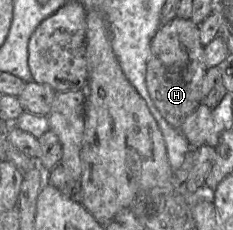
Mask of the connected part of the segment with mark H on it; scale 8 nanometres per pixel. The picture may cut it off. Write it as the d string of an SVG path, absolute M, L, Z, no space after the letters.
M175 17L158 29L150 44L146 85L155 106L172 127L179 130L185 119L201 105L201 85L207 68L204 59L204 45L200 40L199 24L190 18Z

